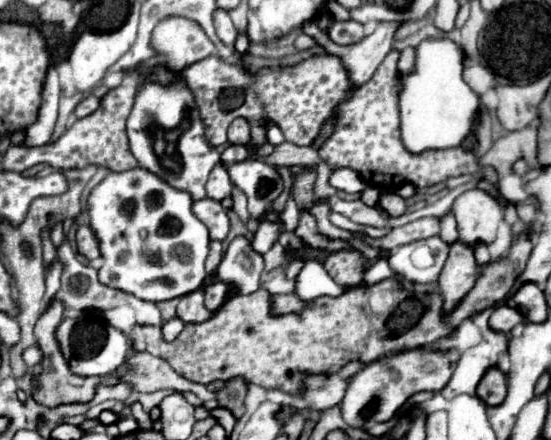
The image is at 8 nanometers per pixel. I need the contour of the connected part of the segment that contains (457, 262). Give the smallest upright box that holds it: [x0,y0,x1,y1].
[439,242,479,312]

